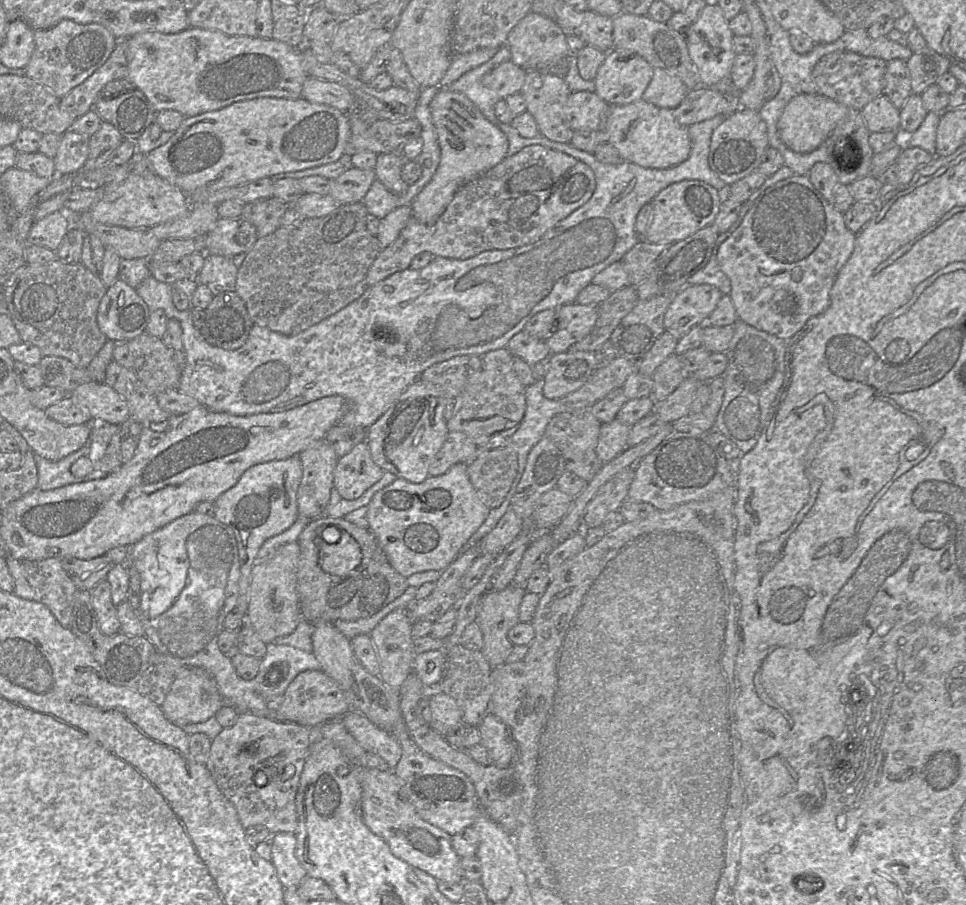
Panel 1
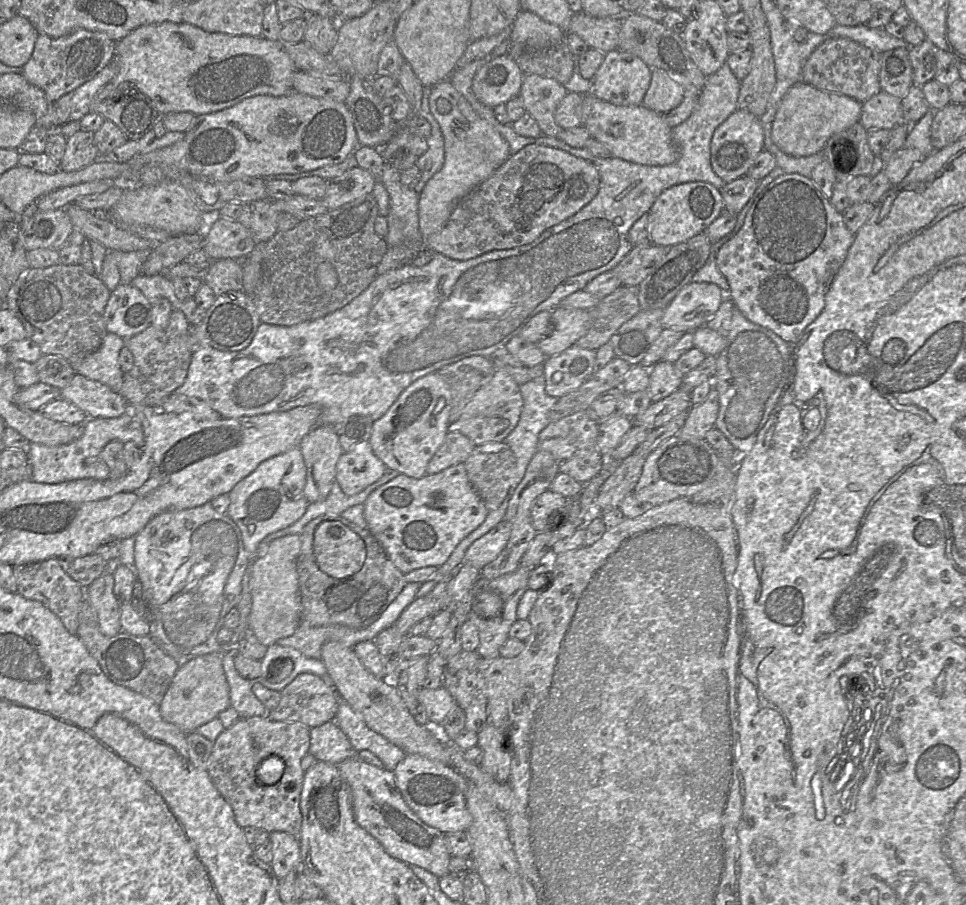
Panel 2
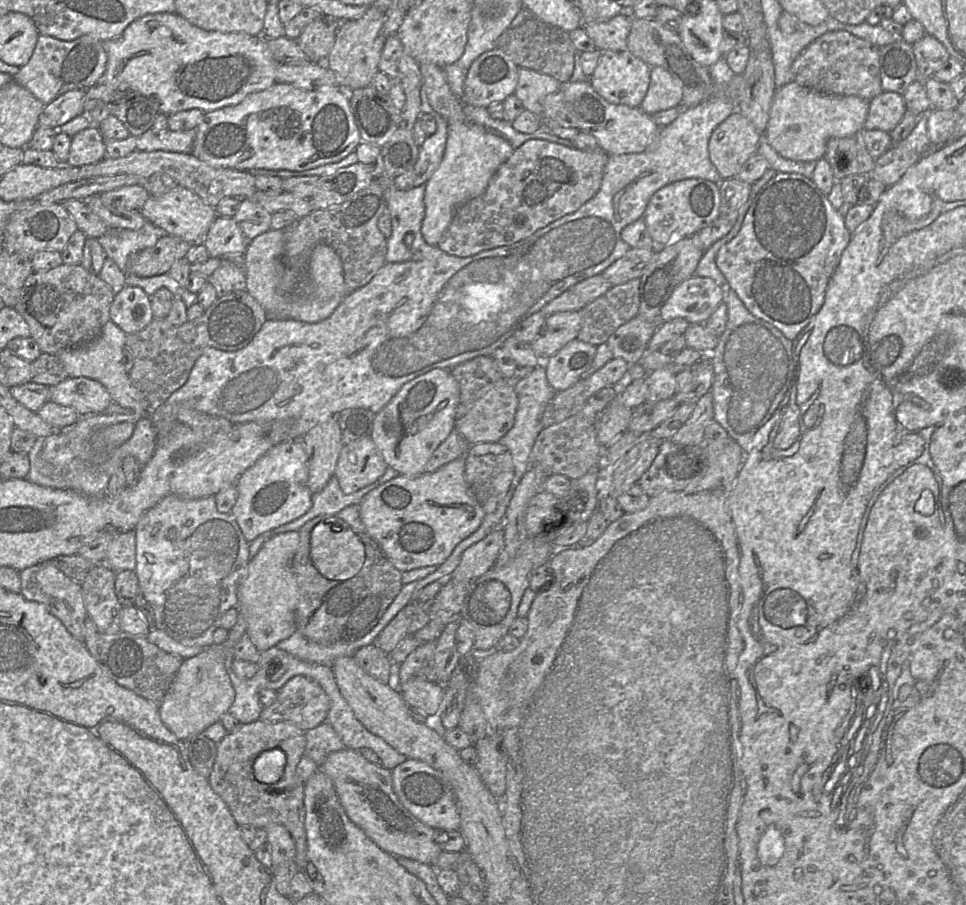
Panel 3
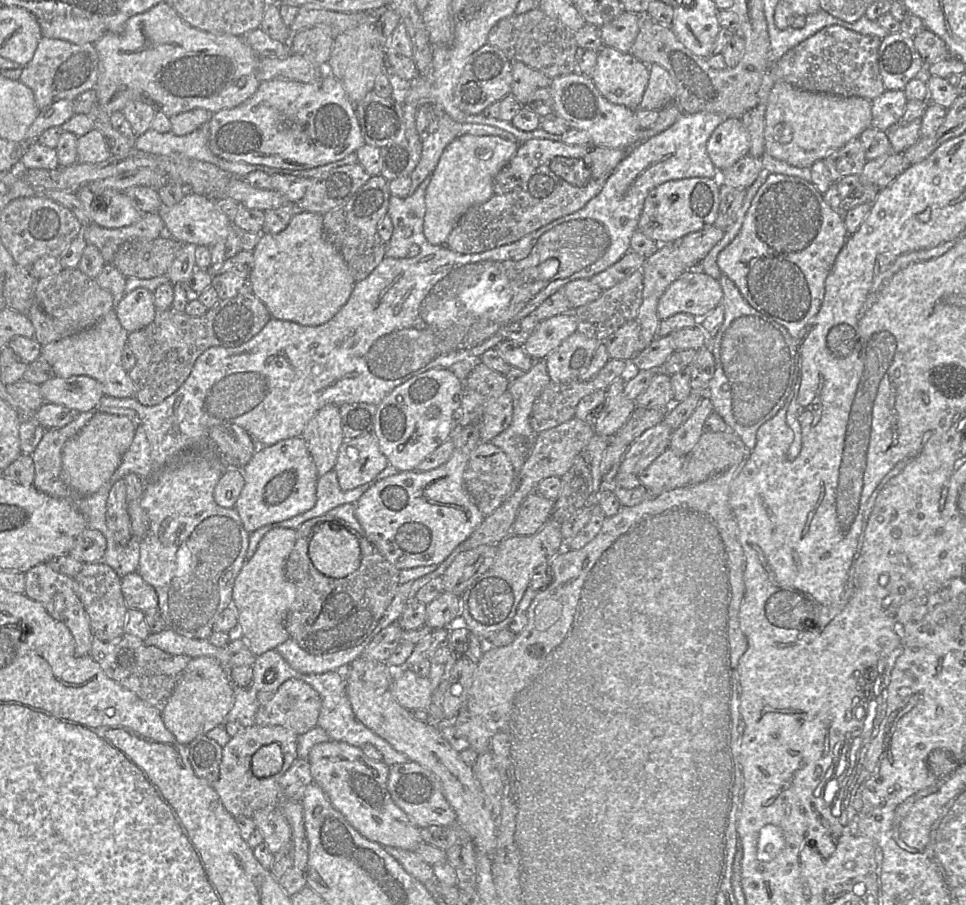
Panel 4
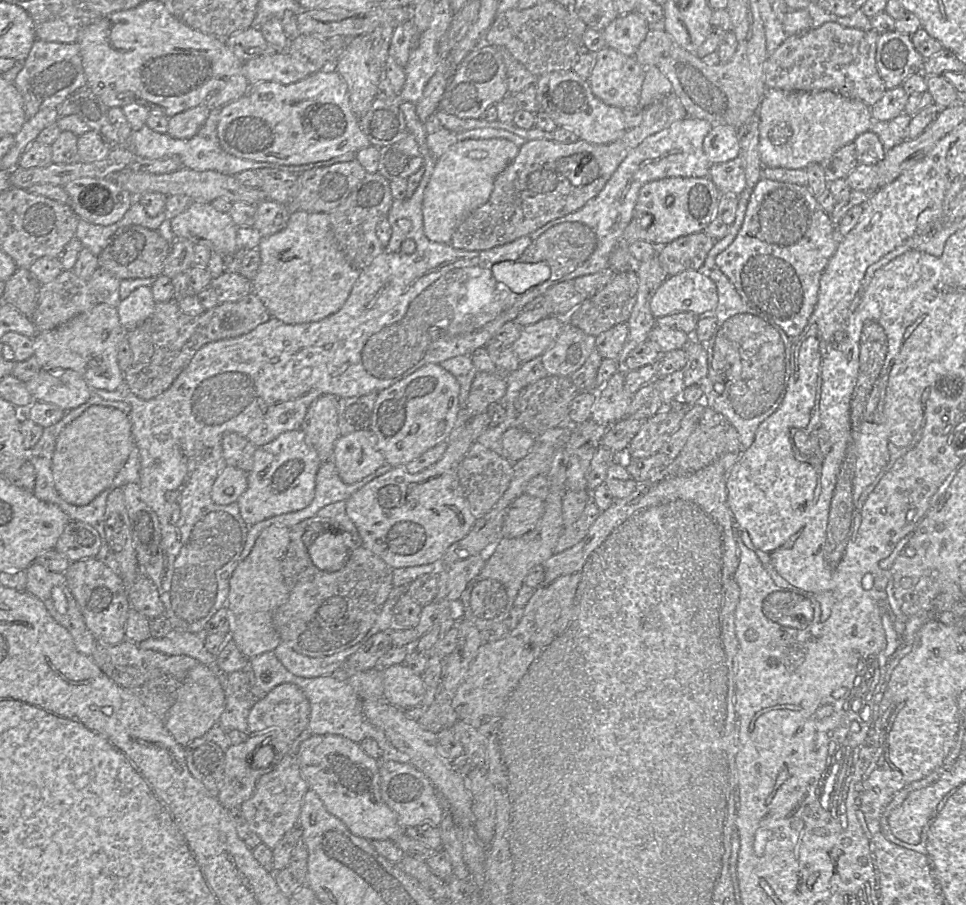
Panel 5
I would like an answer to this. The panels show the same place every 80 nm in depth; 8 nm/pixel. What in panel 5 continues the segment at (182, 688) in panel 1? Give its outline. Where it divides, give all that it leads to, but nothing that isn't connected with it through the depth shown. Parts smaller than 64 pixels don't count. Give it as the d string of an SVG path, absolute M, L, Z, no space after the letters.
M198 663L179 687L176 700L164 719L165 727L175 741L185 747L218 725L225 705L226 694L222 681L206 665Z

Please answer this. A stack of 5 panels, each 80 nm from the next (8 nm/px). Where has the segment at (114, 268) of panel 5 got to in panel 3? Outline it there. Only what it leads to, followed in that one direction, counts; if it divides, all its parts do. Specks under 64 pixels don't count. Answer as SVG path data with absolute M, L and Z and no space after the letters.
M161 234L154 246L129 256L126 273L139 277L168 273L173 263L184 258L193 244L177 236Z

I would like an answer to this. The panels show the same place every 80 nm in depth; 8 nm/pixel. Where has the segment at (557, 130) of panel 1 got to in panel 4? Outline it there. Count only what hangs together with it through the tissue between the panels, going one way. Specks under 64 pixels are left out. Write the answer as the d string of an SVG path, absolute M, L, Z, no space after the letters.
M511 61L512 95L525 105L529 97L539 88L549 88L552 79L522 62Z

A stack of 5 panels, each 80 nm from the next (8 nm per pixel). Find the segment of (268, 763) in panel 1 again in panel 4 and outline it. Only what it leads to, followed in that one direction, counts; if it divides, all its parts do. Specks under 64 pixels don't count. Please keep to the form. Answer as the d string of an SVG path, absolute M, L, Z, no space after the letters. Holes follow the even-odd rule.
M253 725L246 727L240 734L232 737L223 746L220 772L213 788L225 809L233 817L244 816L252 818L254 813L260 809L279 809L287 819L292 830L293 867L305 873L308 864L309 844L304 826L303 806L301 802L286 797L279 784L281 777L297 758L297 738L297 734L279 725ZM271 743L277 743L281 747L283 766L275 775L258 778L251 770L252 756L259 748Z

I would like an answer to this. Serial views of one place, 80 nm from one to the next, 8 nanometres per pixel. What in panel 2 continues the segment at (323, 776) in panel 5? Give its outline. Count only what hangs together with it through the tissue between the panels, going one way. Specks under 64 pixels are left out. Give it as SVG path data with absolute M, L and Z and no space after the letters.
M350 757L337 767L352 792L353 812L356 822L377 839L393 858L407 865L416 865L438 878L450 873L449 854L445 834L424 823L407 805L395 782L393 771L381 769Z

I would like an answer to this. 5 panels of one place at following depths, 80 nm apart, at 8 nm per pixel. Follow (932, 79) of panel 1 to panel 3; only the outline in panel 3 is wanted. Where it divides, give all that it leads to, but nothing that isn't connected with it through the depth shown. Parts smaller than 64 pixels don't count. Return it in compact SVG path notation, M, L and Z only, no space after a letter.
M928 34L912 44L912 47L918 68L918 79L923 81L933 77L950 58L944 45Z

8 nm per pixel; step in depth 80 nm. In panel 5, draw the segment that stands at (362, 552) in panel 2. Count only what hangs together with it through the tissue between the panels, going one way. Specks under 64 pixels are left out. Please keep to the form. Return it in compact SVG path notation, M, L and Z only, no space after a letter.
M328 530L322 533L309 547L309 555L316 567L323 571L340 570L348 561L350 549L342 534Z

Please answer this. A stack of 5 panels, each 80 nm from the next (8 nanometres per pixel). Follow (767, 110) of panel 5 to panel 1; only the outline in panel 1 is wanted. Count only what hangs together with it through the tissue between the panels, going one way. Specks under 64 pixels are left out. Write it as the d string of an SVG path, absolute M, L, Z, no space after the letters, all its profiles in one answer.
M818 93L800 94L786 105L778 121L778 134L781 141L794 152L810 153L828 138L850 112L858 111L850 111L846 106Z

